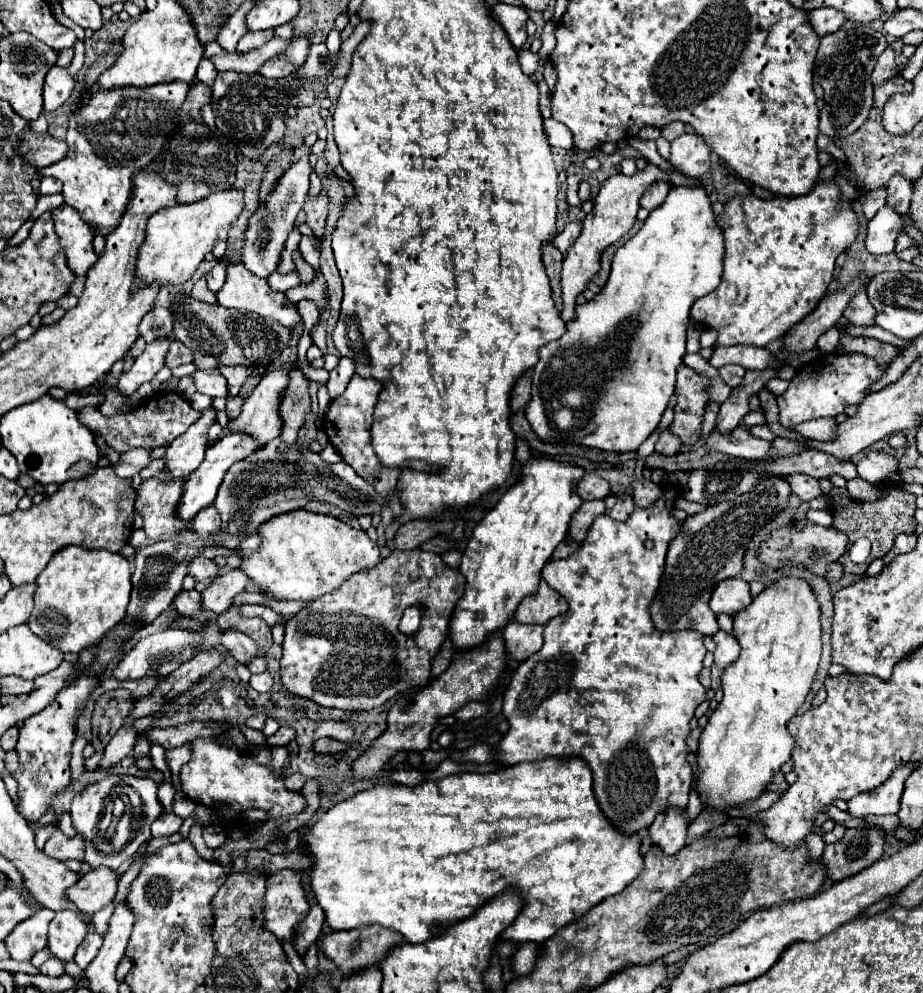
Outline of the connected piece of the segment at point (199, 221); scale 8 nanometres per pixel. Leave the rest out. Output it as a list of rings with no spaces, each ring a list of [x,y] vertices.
[[[239,189],[217,191],[207,199],[189,205],[173,205],[157,211],[149,217],[145,241],[139,247],[137,259],[137,279],[131,291],[139,291],[139,287],[147,287],[151,283],[157,285],[183,285],[197,271],[199,263],[215,243],[227,239],[229,225],[239,217],[243,209],[243,193]]]

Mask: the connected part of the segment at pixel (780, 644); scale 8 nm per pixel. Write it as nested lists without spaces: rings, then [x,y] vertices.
[[[783,577],[769,589],[763,589],[757,597],[753,597],[751,605],[745,607],[745,611],[737,611],[737,615],[733,617],[733,635],[741,645],[741,653],[735,663],[723,669],[723,699],[709,717],[709,723],[701,733],[697,749],[695,791],[699,793],[699,799],[705,809],[727,813],[731,807],[741,809],[749,805],[767,791],[767,785],[773,781],[773,775],[781,771],[785,763],[791,761],[795,739],[787,731],[787,723],[805,701],[807,693],[811,691],[813,677],[817,673],[821,657],[819,617],[819,603],[811,587],[803,579],[791,577]]]

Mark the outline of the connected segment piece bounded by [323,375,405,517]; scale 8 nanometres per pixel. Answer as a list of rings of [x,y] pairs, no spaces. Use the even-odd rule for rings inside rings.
[[[353,375],[347,389],[337,399],[333,399],[333,403],[329,405],[329,409],[323,417],[323,429],[329,437],[329,443],[341,453],[345,463],[351,465],[359,477],[363,477],[365,481],[375,485],[379,493],[385,493],[385,495],[387,495],[387,491],[391,493],[389,507],[393,513],[397,513],[397,517],[401,517],[405,511],[403,511],[401,503],[393,501],[393,499],[395,499],[395,485],[399,481],[403,467],[397,467],[397,469],[383,467],[371,447],[371,423],[373,423],[373,409],[375,409],[379,391],[383,391],[383,383],[379,383],[377,379],[365,379],[361,375]]]

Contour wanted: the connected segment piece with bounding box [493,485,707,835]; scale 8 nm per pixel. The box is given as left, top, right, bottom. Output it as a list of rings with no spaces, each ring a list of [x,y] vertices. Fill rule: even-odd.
[[[665,485],[663,497],[655,505],[647,509],[637,507],[623,523],[613,521],[609,515],[599,515],[579,551],[565,559],[553,559],[543,567],[541,577],[565,597],[569,611],[545,625],[543,647],[517,667],[503,695],[503,715],[507,717],[509,731],[495,747],[497,753],[493,757],[503,767],[527,759],[583,759],[593,773],[599,809],[625,835],[647,829],[655,815],[669,807],[687,807],[693,771],[687,761],[689,749],[685,739],[689,735],[689,721],[697,705],[705,701],[707,691],[697,679],[707,653],[703,635],[697,631],[655,631],[647,613],[663,575],[669,541],[681,527],[681,521],[671,515],[677,493],[673,485]],[[647,539],[651,539],[653,547],[645,547]]]

